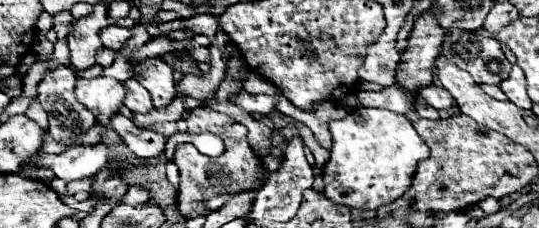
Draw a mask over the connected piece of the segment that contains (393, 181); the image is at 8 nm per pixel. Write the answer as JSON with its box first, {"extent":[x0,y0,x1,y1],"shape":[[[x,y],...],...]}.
{"extent":[324,108,430,210],"shape":[[[356,108],[350,110],[342,120],[330,122],[332,132],[332,150],[330,160],[324,164],[324,194],[338,204],[360,208],[360,210],[376,210],[378,206],[384,206],[392,202],[394,198],[402,196],[410,188],[410,178],[414,176],[416,164],[424,158],[428,158],[430,150],[424,144],[424,140],[414,130],[412,122],[396,112],[382,110],[382,108]]]}

